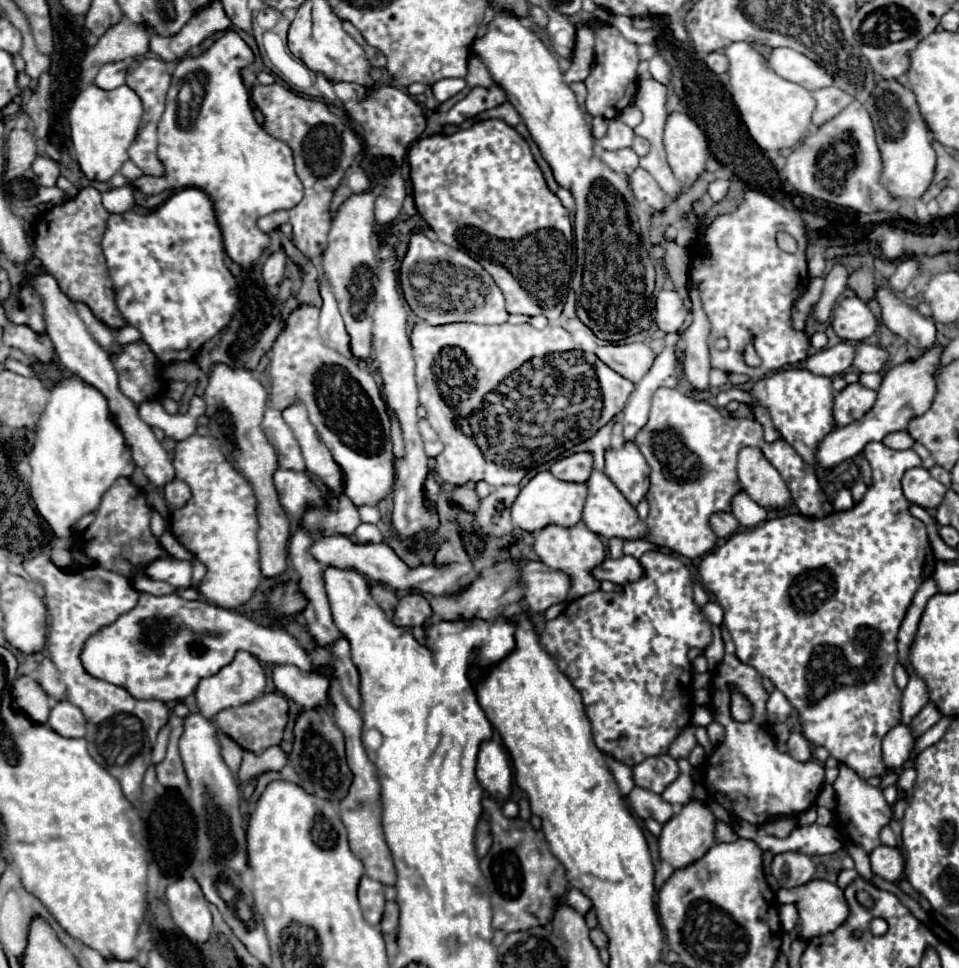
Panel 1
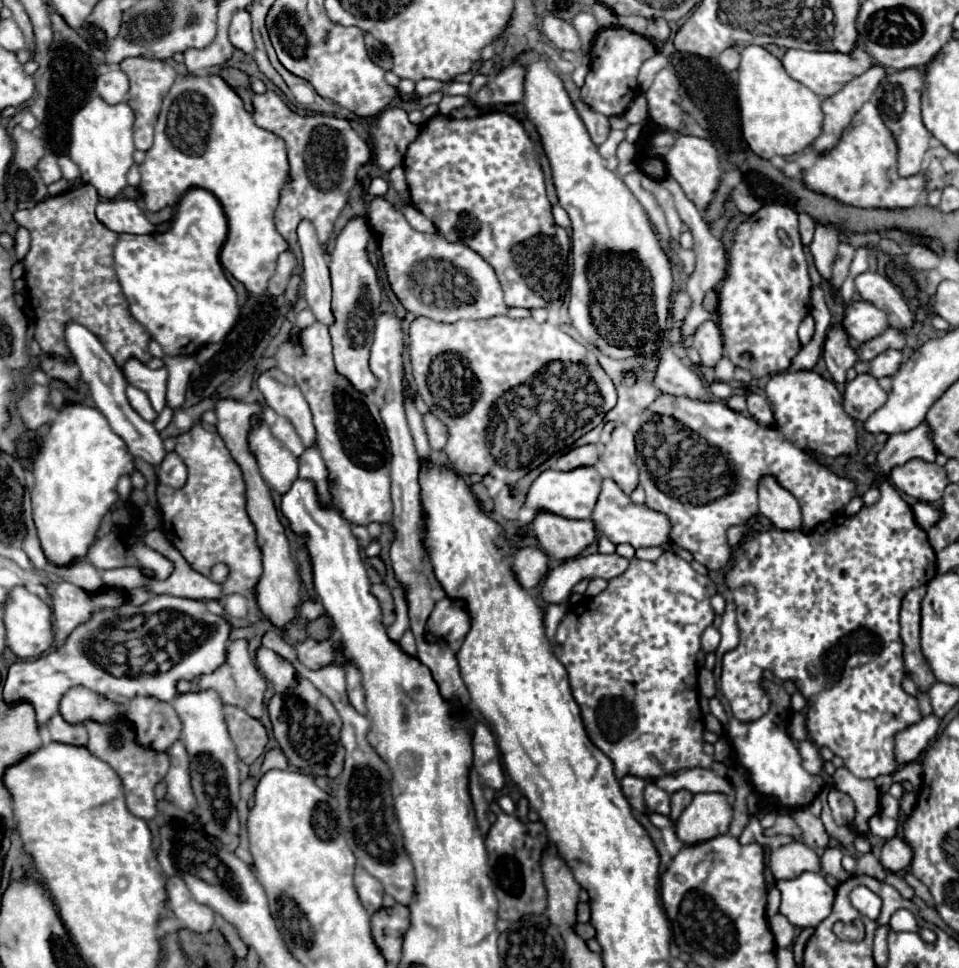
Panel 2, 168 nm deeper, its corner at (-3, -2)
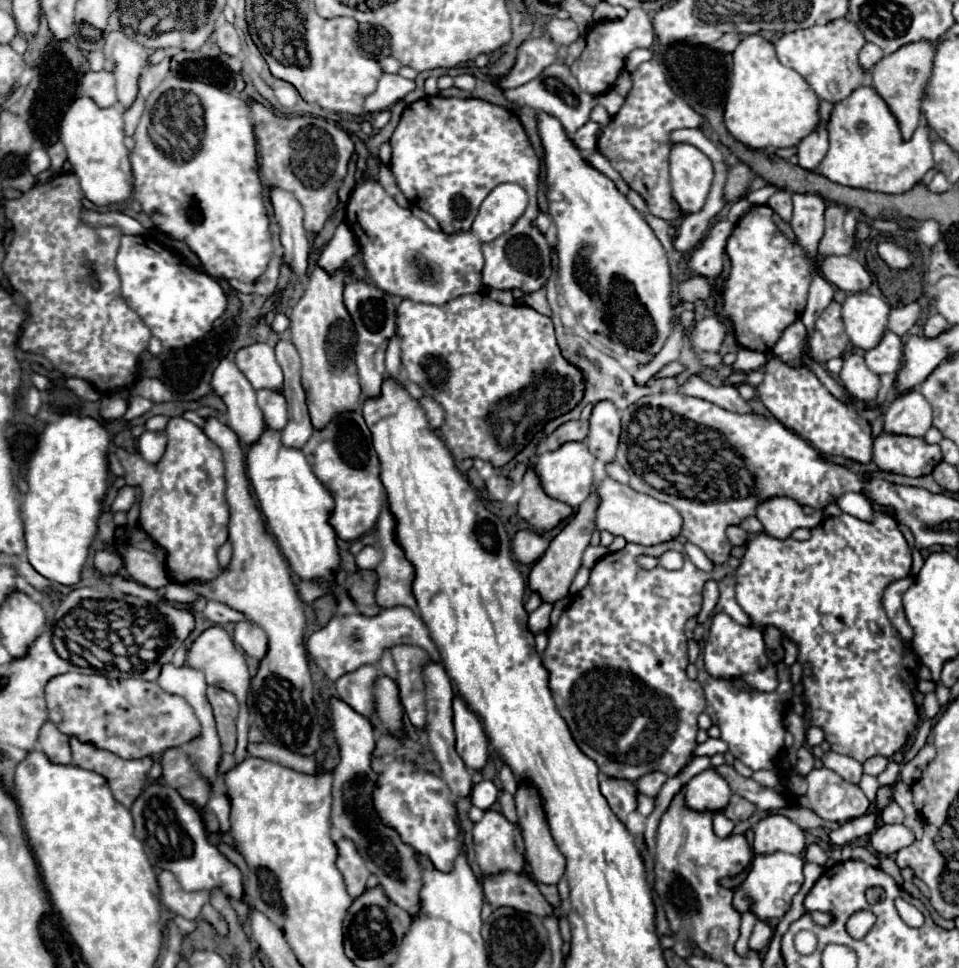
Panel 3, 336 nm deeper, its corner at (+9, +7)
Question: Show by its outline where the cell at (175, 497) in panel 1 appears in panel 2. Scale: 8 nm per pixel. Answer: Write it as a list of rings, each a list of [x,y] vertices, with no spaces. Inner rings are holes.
[[[176,451],[166,453],[164,461],[158,465],[158,481],[170,487],[182,487],[186,483],[186,465]]]

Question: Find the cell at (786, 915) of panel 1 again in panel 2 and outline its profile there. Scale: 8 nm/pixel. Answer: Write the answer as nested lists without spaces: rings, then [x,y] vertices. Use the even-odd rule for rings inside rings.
[[[774,915],[768,921],[772,935],[776,937],[776,947],[790,947],[794,941],[794,927],[788,923],[788,919],[784,915]]]

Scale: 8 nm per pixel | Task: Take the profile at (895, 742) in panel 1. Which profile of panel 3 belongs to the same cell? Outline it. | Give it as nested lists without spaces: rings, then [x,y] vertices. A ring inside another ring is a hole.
[[[926,694],[922,718],[930,718],[930,720],[932,720],[932,718],[936,718],[938,710],[940,710],[940,704],[938,704],[938,700],[936,700],[936,694]]]

